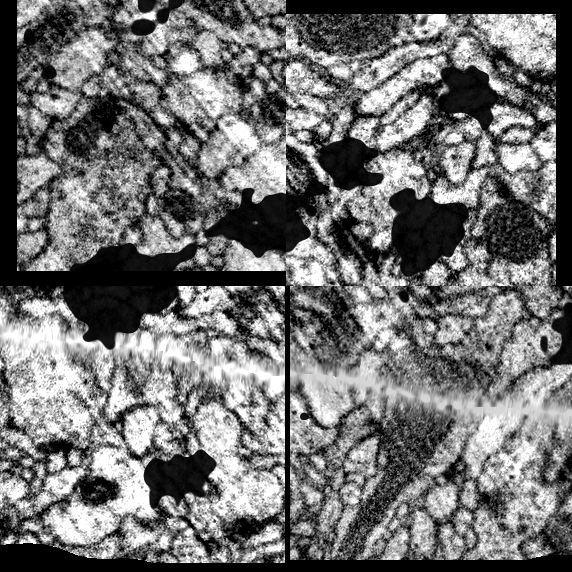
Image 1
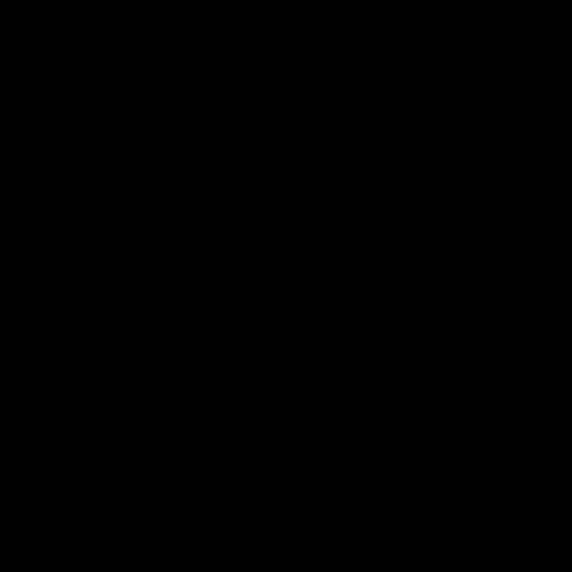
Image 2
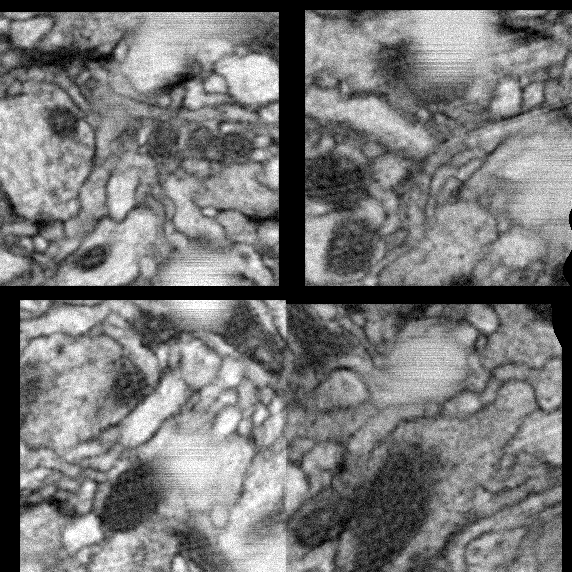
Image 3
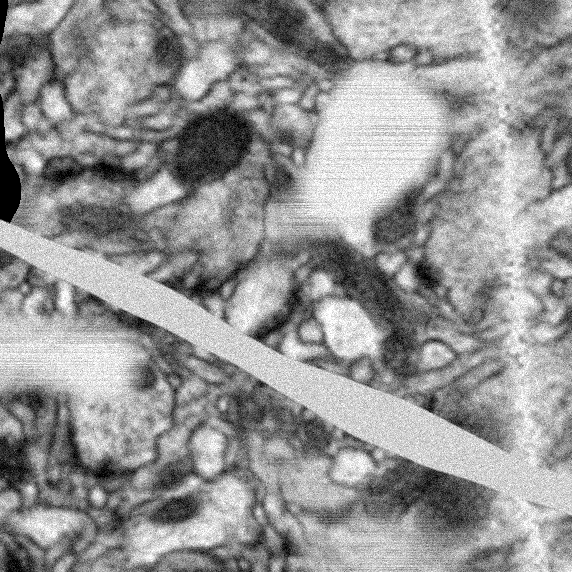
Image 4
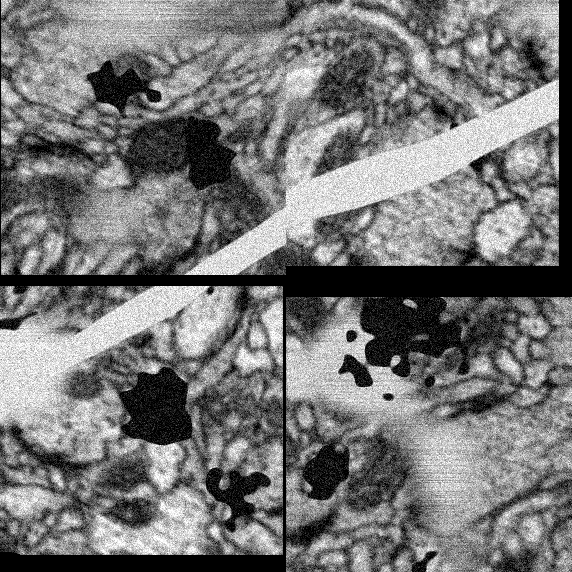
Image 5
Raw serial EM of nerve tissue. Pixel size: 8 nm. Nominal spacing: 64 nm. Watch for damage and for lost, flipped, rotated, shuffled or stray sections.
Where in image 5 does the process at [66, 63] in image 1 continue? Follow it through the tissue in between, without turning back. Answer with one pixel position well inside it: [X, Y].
[187, 79]

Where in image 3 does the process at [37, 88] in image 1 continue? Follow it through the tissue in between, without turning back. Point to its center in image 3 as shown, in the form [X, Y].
[111, 436]

